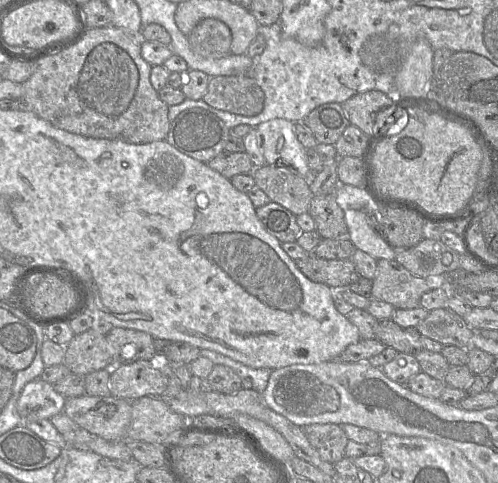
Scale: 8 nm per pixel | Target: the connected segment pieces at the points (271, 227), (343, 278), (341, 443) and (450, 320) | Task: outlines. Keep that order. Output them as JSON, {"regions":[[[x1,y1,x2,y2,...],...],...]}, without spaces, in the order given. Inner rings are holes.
{"regions":[[[269,202,256,208,256,215,265,230,280,243,296,242,303,233,297,224,297,216,277,203]],[[308,255,295,262,308,279,330,287,349,286,360,277,351,258,322,259]],[[311,424,302,428,324,461,335,464,345,457,349,439,339,424]],[[447,307,429,311,427,317,416,326,416,330,422,336,436,340,443,346,475,348,470,347,470,339,475,330,465,322,462,316]]]}

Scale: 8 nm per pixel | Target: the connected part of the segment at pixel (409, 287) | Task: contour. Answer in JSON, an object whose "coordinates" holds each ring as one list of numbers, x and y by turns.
{"coordinates":[[377,259,376,275,372,279,371,299,393,305,396,309,412,309,420,306,420,299,429,289,425,278,416,276,395,259]]}

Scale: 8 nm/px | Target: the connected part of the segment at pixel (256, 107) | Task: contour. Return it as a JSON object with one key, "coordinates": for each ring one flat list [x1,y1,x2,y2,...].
{"coordinates":[[233,74,210,77,202,100,214,109,251,117,263,110,264,95,251,75]]}

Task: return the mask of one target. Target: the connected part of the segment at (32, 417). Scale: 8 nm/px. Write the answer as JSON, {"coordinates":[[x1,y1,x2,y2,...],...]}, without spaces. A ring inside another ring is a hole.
{"coordinates":[[39,379,28,382,17,401,22,423,50,419,62,413,66,398,54,386]]}

